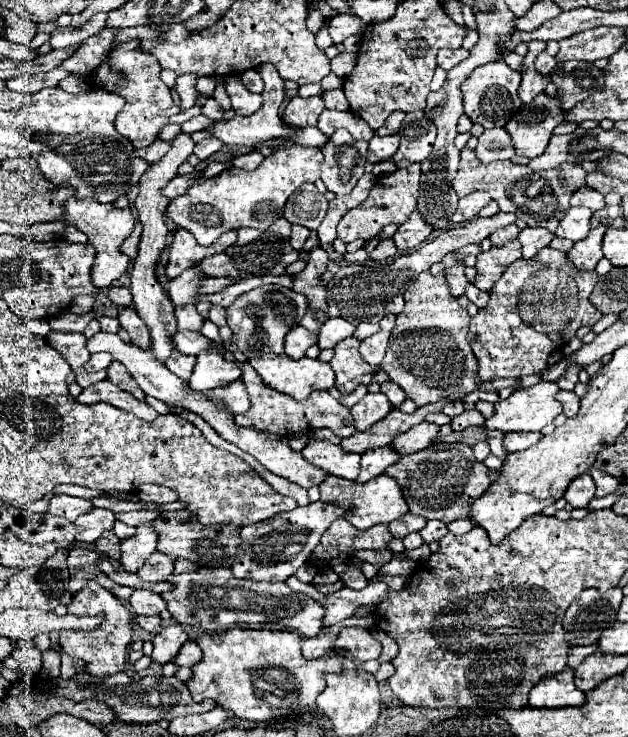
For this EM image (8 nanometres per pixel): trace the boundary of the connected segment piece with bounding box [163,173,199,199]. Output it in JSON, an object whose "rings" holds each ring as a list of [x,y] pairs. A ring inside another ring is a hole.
{"rings":[[[191,173],[191,175],[187,175],[187,177],[177,175],[175,179],[171,179],[171,181],[163,187],[163,195],[165,195],[167,199],[175,199],[175,197],[183,195],[183,193],[191,187],[191,179],[197,177],[197,175],[199,175],[199,173]]]}

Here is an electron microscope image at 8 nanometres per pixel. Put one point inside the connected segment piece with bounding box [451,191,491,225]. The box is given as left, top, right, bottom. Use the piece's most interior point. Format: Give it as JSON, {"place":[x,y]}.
{"place":[469,206]}

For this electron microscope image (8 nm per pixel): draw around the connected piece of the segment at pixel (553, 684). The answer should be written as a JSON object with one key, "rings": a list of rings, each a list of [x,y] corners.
{"rings":[[[565,667],[561,673],[547,675],[533,685],[529,693],[531,707],[583,707],[585,695],[573,683],[573,669]]]}

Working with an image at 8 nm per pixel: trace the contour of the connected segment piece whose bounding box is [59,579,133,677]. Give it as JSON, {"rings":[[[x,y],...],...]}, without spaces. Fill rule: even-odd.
{"rings":[[[95,579],[87,581],[85,589],[77,591],[75,597],[77,597],[77,609],[85,611],[87,617],[103,615],[103,625],[91,631],[63,631],[59,637],[61,649],[69,657],[81,659],[85,663],[85,671],[89,671],[91,675],[107,677],[107,675],[115,675],[123,671],[127,663],[127,647],[133,637],[133,615],[125,609],[125,605],[115,595],[103,589]]]}

